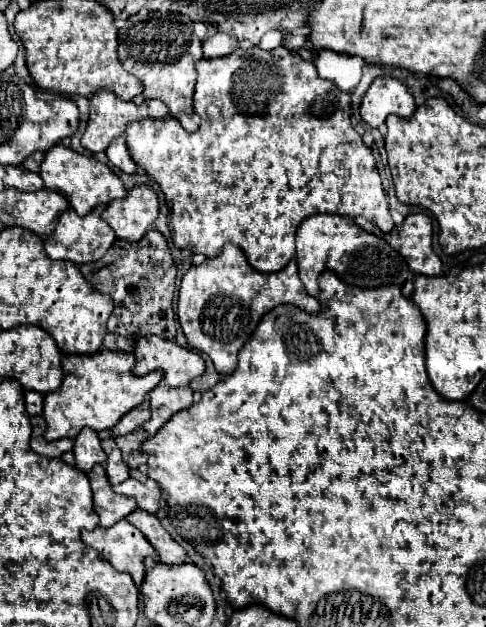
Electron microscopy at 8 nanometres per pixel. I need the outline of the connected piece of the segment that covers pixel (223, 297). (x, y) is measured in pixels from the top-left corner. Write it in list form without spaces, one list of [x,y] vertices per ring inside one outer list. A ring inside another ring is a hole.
[[[227,244],[223,246],[223,254],[217,258],[205,258],[203,264],[199,266],[191,266],[187,270],[187,274],[181,280],[181,290],[179,290],[179,302],[177,302],[177,316],[179,316],[179,324],[183,328],[183,334],[189,342],[191,348],[197,348],[199,352],[207,354],[213,364],[215,370],[219,374],[231,374],[237,366],[237,352],[241,350],[241,346],[249,340],[249,336],[253,334],[255,326],[259,324],[259,320],[271,312],[273,308],[281,306],[281,304],[291,304],[297,306],[305,312],[319,312],[319,302],[317,298],[309,296],[307,290],[303,288],[301,280],[299,280],[299,270],[297,270],[297,262],[291,260],[283,270],[273,272],[273,274],[263,274],[257,272],[245,258],[243,250],[235,244]]]

